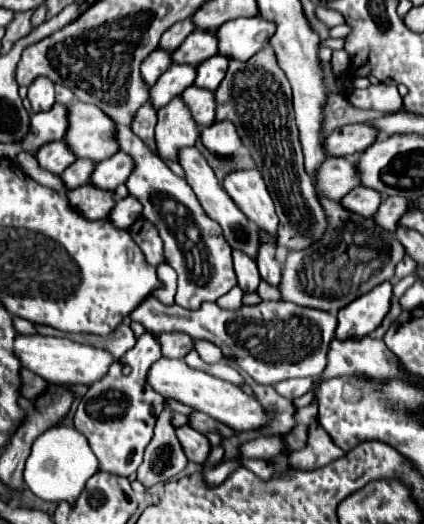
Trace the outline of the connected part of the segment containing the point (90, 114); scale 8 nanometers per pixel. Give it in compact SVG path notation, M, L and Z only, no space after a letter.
M85 102L69 104L69 130L65 142L73 154L77 154L77 158L101 162L119 152L113 130L115 122L105 116L99 106Z

